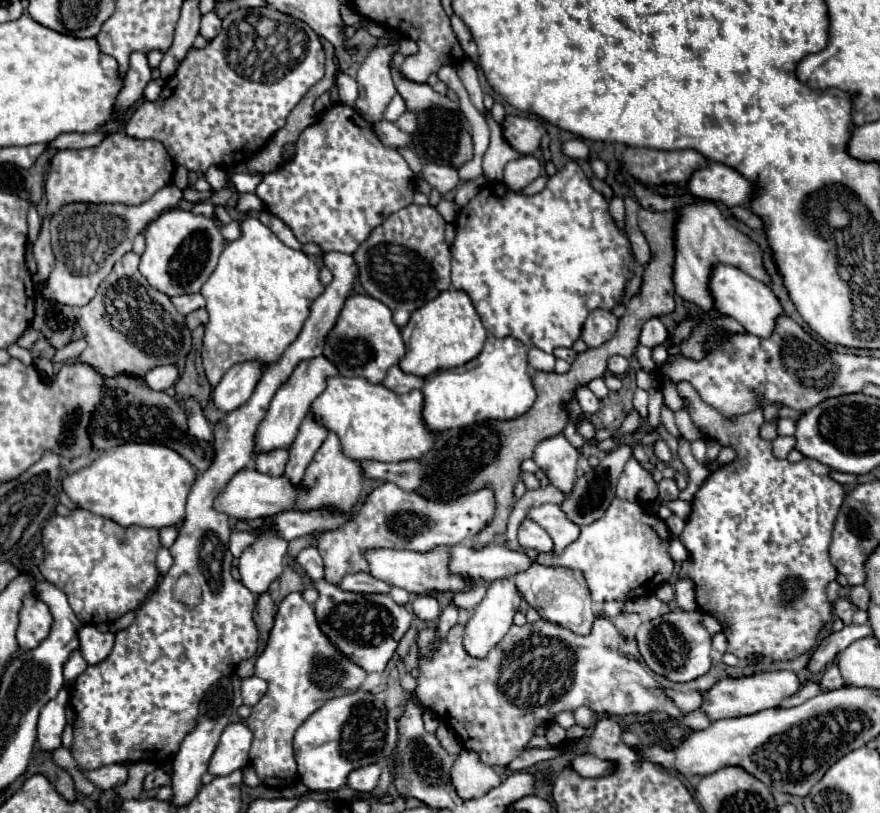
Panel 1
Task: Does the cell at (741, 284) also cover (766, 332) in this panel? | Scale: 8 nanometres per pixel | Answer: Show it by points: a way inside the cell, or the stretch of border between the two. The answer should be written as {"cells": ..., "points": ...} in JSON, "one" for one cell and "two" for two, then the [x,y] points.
{"cells":"one","points":[[750,308]]}

